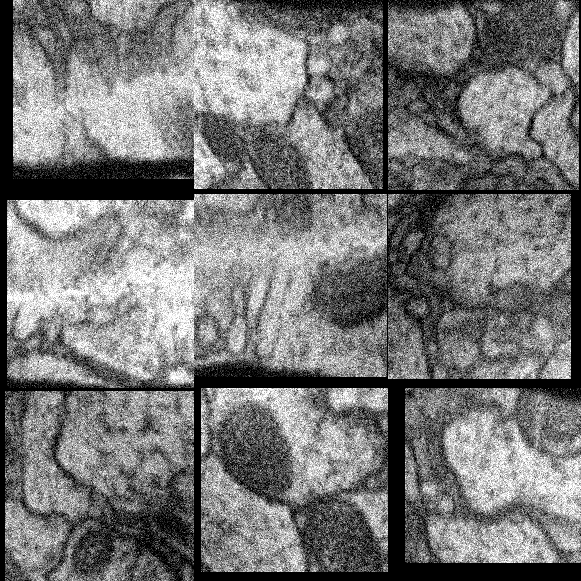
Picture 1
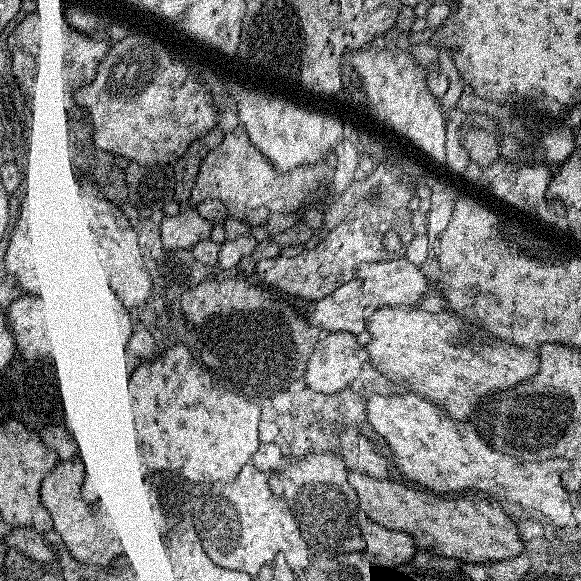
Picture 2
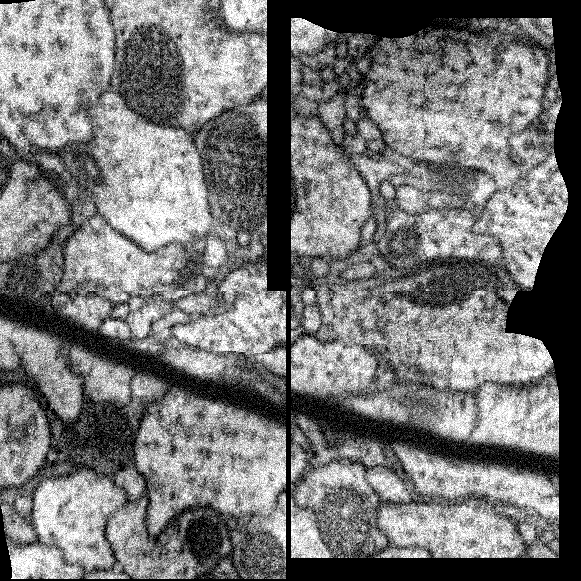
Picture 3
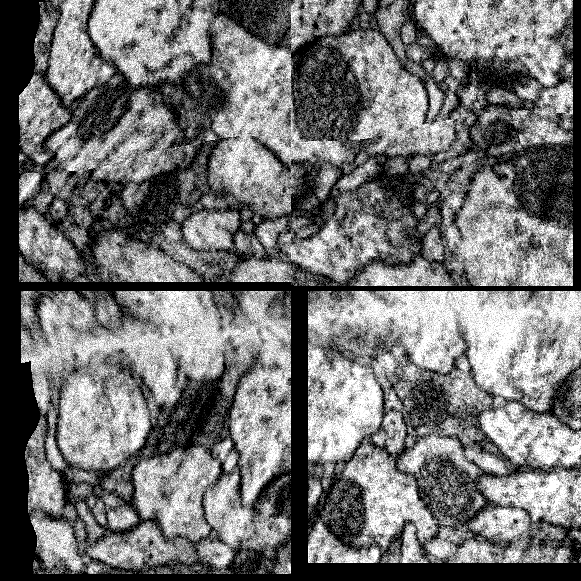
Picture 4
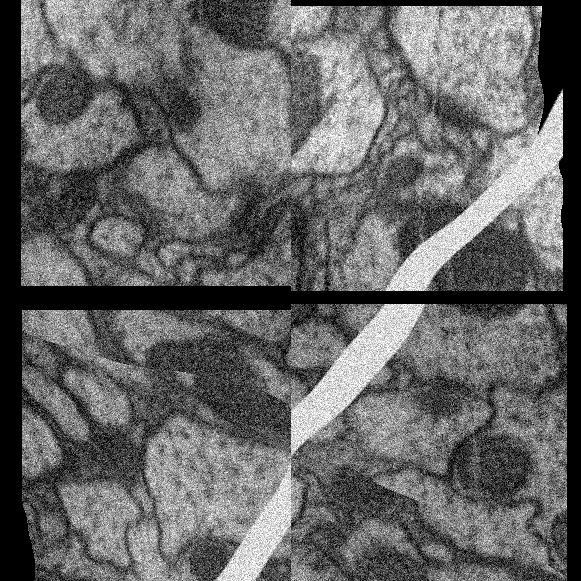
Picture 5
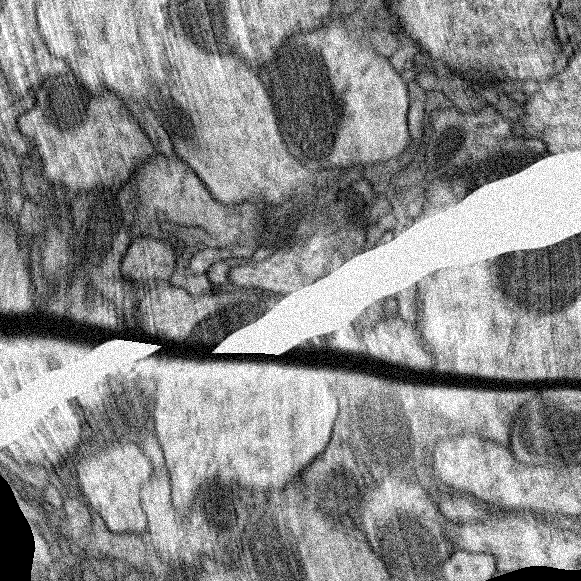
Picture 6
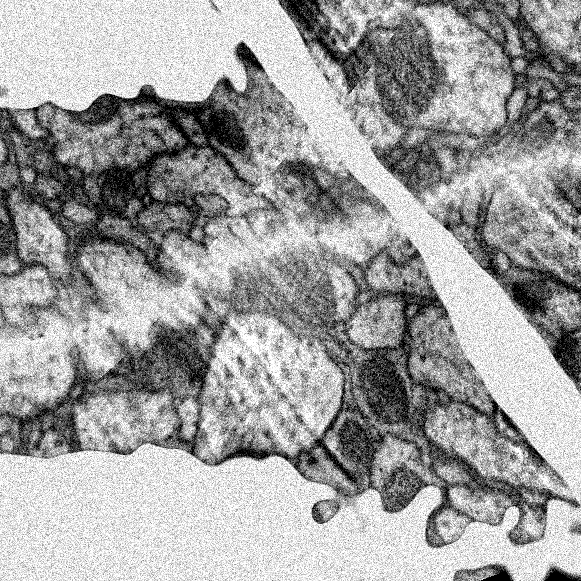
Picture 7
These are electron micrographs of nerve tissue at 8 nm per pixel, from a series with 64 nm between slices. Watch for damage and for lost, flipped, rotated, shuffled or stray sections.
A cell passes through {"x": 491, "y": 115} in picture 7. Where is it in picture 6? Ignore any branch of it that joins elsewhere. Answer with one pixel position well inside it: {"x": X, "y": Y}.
{"x": 338, "y": 100}

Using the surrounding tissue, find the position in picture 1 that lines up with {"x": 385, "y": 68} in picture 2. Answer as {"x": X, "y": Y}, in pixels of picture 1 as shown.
{"x": 383, "y": 508}

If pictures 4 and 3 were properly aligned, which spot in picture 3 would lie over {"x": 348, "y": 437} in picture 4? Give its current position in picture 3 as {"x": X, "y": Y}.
{"x": 263, "y": 493}

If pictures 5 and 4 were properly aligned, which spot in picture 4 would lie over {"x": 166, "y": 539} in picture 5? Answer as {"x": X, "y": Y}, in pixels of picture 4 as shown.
{"x": 248, "y": 491}

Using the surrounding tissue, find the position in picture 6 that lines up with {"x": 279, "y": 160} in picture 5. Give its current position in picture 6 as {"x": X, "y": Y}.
{"x": 282, "y": 172}

